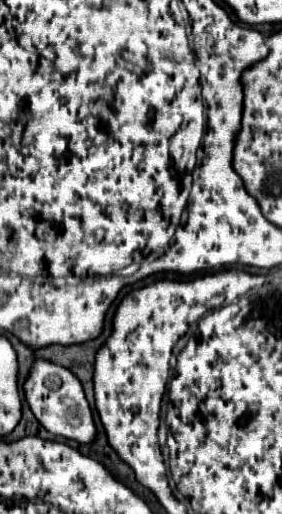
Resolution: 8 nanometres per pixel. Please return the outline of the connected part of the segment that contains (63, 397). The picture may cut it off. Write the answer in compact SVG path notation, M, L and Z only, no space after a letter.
M40 359L40 363L32 367L30 377L24 383L24 393L32 413L46 431L72 439L76 443L92 443L96 439L96 425L90 405L84 397L82 383L68 369L54 363L44 363L44 359Z

